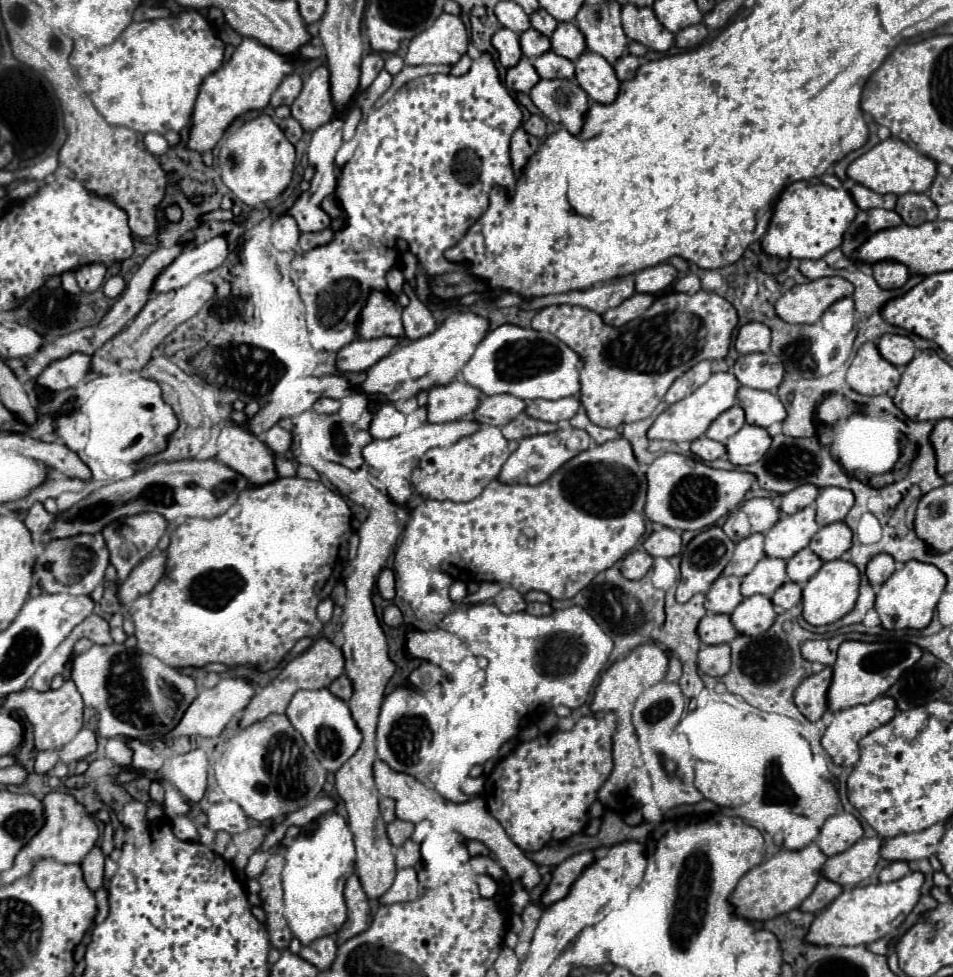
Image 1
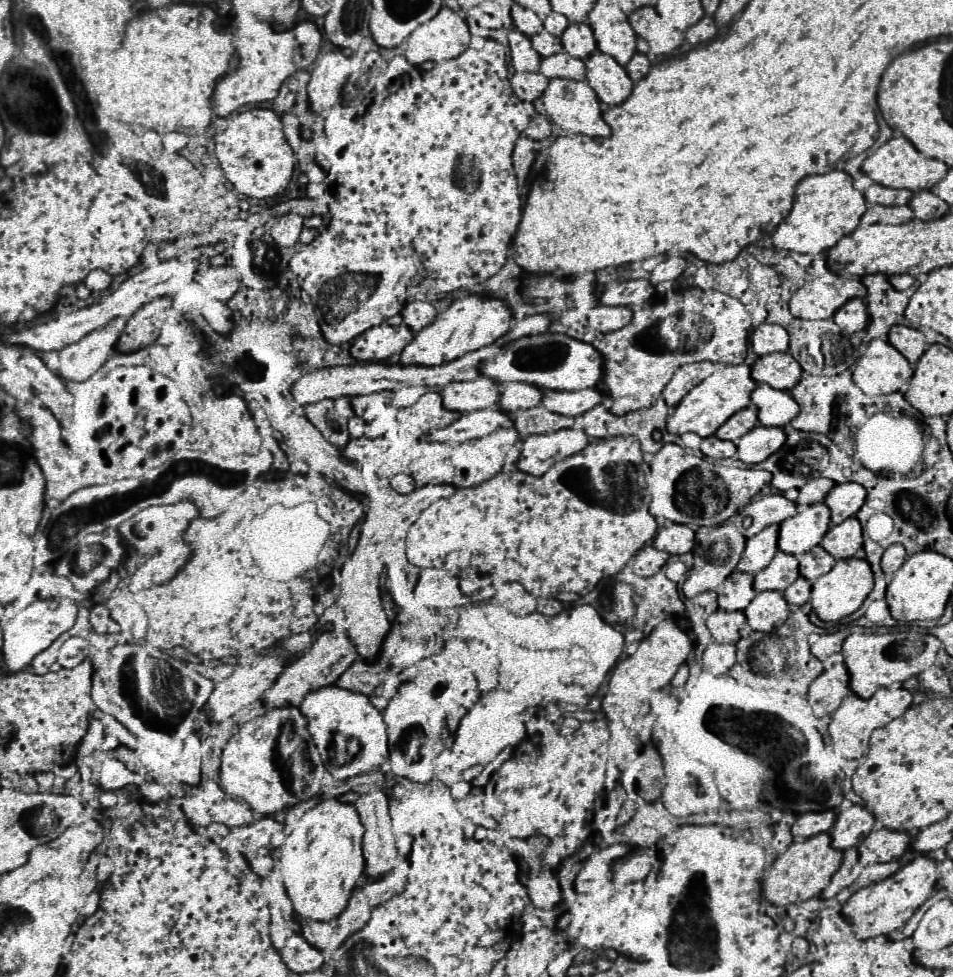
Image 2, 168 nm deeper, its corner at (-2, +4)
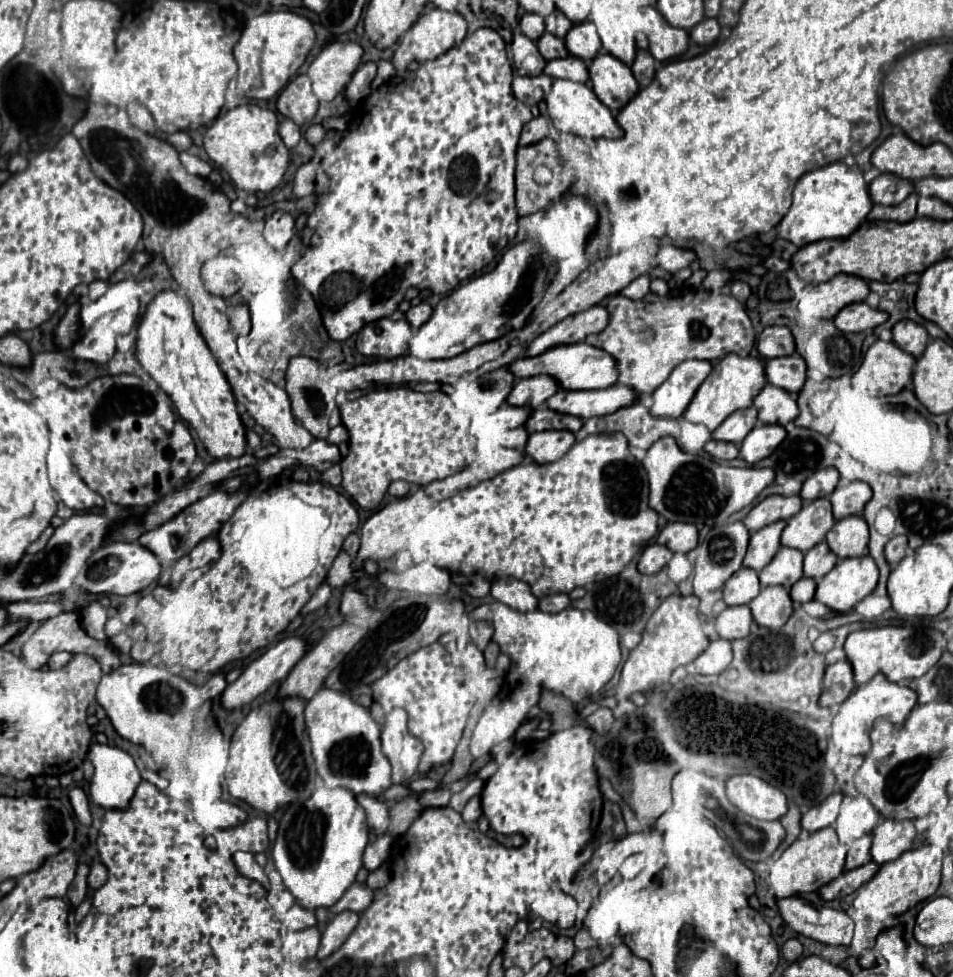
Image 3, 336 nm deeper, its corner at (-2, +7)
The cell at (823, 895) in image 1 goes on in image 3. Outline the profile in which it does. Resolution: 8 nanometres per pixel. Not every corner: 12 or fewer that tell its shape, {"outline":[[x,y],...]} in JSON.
{"outline":[[870,834],[850,844],[844,872],[870,862]]}

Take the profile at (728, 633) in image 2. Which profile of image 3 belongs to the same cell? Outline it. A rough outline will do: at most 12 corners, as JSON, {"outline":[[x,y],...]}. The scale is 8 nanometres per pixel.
{"outline":[[730,606],[714,620],[720,638],[746,638],[752,626],[748,606]]}

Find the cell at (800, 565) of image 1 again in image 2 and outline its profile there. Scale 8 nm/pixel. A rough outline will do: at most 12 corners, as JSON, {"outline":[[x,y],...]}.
{"outline":[[820,545],[800,559],[800,575],[814,581],[828,573],[834,557]]}

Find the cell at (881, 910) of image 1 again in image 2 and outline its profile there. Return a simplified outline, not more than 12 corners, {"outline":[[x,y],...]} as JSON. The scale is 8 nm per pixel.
{"outline":[[918,855],[854,891],[842,913],[860,939],[902,929],[932,895],[934,861]]}

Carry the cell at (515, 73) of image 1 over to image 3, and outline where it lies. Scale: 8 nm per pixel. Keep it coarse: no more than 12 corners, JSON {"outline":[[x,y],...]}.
{"outline":[[514,76],[514,96],[538,104],[550,92],[552,78]]}

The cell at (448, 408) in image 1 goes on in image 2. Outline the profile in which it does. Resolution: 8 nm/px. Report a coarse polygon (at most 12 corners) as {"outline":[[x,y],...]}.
{"outline":[[486,375],[442,389],[452,411],[492,407],[498,383]]}

